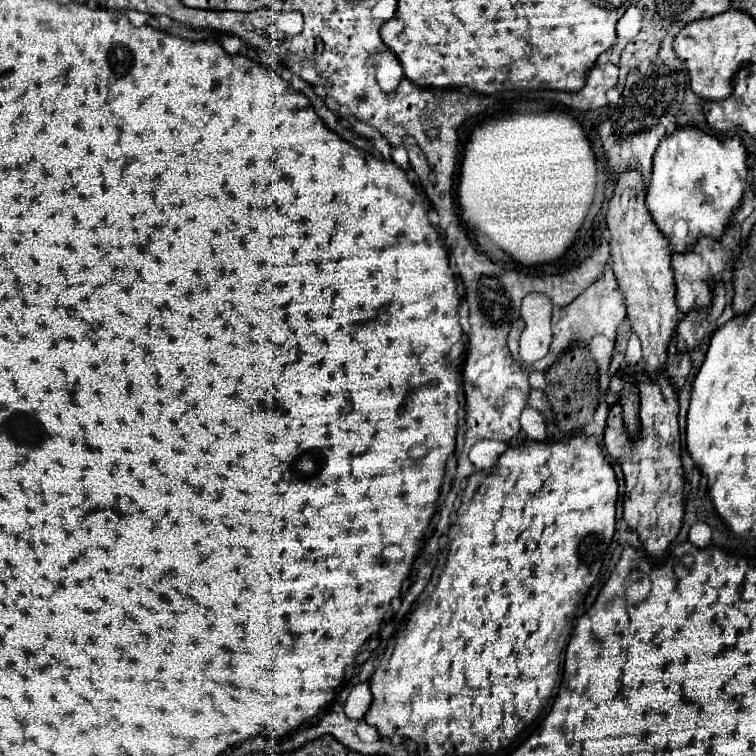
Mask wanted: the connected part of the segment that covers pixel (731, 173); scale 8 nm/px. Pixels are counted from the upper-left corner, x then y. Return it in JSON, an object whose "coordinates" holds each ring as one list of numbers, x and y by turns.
{"coordinates":[[685,126,659,142,647,188,647,208,675,252,695,244,699,234,721,236,725,232,727,220,747,190,747,172,747,150,739,136,717,140,695,126]]}

